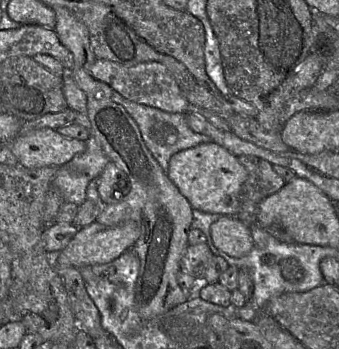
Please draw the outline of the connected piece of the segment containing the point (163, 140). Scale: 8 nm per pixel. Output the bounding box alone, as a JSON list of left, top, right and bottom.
[111,92,212,174]

